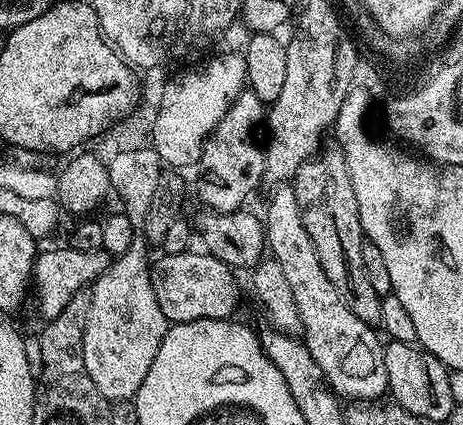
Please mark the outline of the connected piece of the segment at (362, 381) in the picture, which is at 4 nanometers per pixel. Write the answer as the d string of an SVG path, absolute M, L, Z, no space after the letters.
M279 184L267 198L267 214L265 213L265 246L270 257L281 264L285 281L293 292L297 312L301 312L303 332L301 340L309 348L313 360L317 360L317 368L327 377L327 384L340 399L358 400L372 403L382 399L388 393L387 377L385 376L384 343L379 342L380 335L376 327L365 324L365 320L357 320L349 308L345 308L345 300L337 296L337 288L333 288L329 276L325 276L325 268L321 268L321 260L317 260L317 248L313 248L313 240L309 232L305 232L305 224L301 224L301 208L297 204L294 185Z

